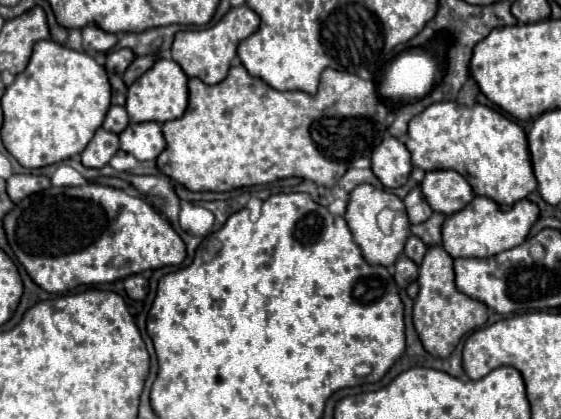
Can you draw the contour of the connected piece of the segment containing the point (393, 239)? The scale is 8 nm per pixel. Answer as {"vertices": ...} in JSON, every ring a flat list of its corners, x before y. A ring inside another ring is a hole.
{"vertices":[[361,184,361,186,357,186,357,188,349,194,345,220,347,220,347,226,349,226,351,232,353,232,355,242,359,244,359,248,361,248,361,252,363,252,363,258,365,258,369,264,391,266,391,264,395,264,395,260,399,258,399,254,403,254,405,242,407,242,407,236,409,236,409,220,407,220,407,212,405,212,403,200,399,200,395,194,385,192,385,190,379,190,379,188,371,186,371,184],[385,208,391,208,391,210,399,212,399,218,395,220,391,234,383,234,383,232,379,230,379,226,377,226,377,214,379,214,381,210,385,210]]}

